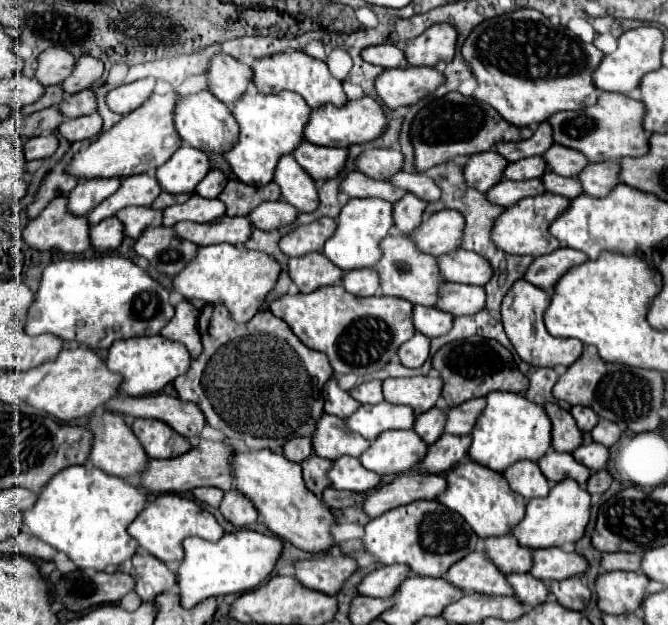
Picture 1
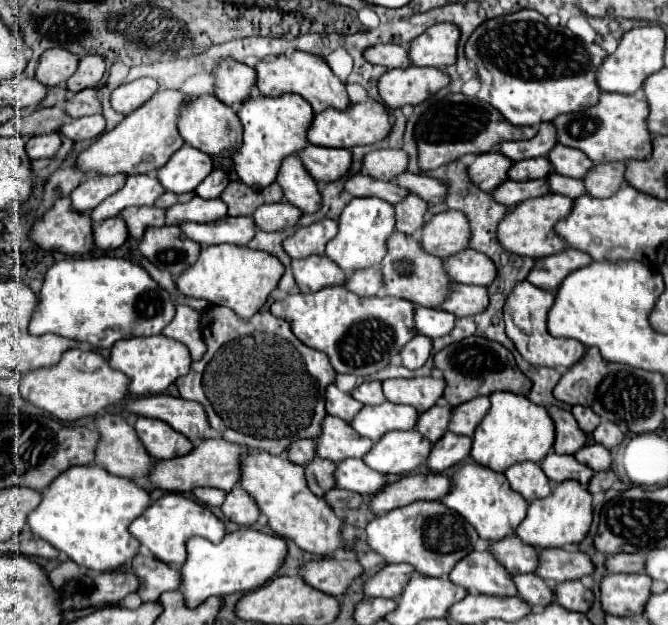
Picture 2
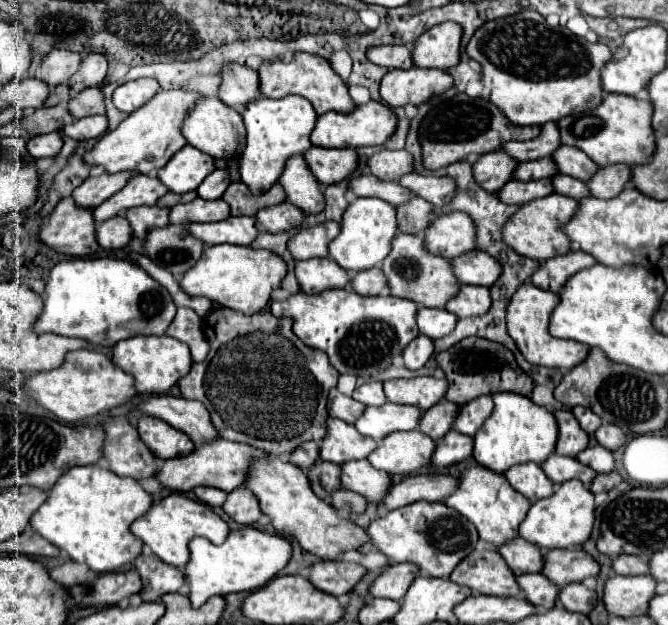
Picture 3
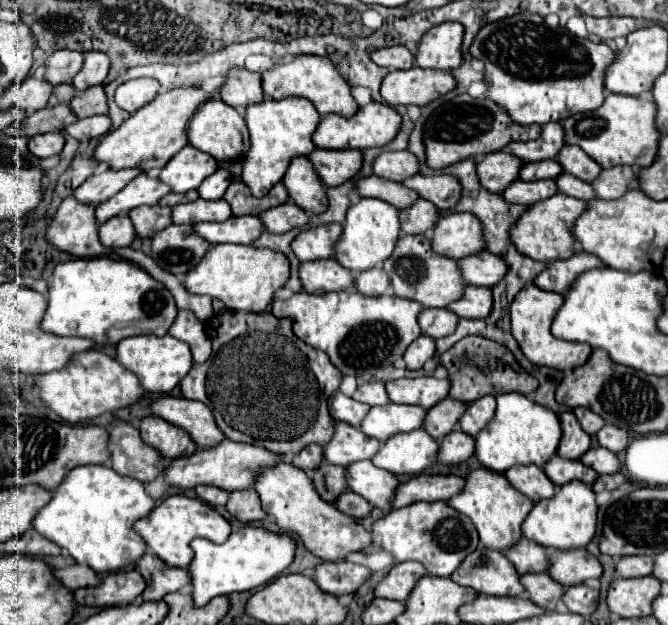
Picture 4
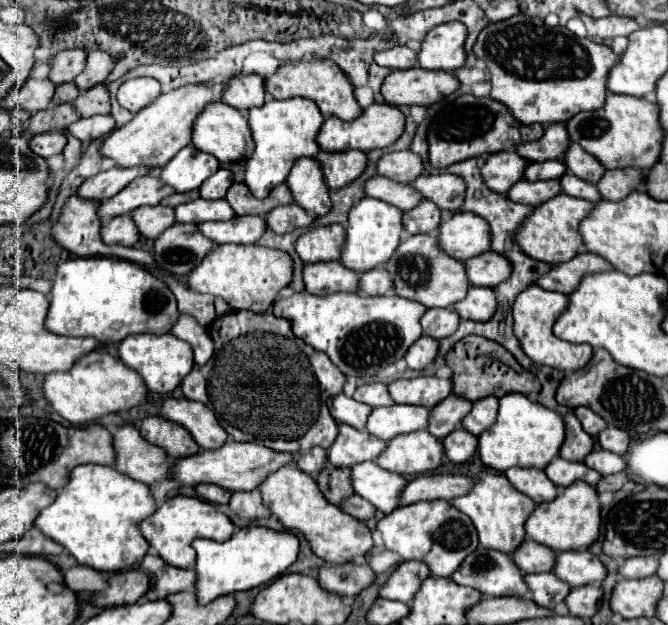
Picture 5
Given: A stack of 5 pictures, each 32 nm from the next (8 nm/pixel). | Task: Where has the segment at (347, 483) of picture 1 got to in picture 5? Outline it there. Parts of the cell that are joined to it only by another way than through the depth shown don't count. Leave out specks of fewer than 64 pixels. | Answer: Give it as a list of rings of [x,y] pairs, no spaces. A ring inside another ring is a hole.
[[[364,462],[352,466],[352,484],[358,496],[372,502],[380,512],[390,514],[400,508],[400,494],[408,480],[380,468],[376,462]]]

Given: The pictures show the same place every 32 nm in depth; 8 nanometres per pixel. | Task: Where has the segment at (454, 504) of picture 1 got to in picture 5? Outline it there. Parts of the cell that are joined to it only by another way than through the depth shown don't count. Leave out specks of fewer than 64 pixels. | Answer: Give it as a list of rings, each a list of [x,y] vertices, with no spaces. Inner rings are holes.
[[[494,472],[478,474],[476,484],[470,490],[470,494],[466,494],[462,498],[454,498],[452,504],[472,520],[472,524],[478,530],[480,544],[484,548],[500,550],[506,554],[512,554],[524,542],[524,538],[526,538],[524,524],[536,508],[534,500],[530,500],[522,492],[516,492],[516,488],[512,488],[512,484],[508,484],[508,478],[504,474],[494,474]]]

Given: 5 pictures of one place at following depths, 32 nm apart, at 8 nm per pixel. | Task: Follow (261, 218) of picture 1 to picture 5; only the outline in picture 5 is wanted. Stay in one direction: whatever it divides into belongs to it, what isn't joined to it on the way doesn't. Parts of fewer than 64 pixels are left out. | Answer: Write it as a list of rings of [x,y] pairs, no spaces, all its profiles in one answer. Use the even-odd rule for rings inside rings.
[[[288,204],[288,206],[278,206],[272,212],[266,214],[268,228],[276,234],[286,234],[296,228],[306,228],[314,222],[314,216],[308,214],[304,208],[298,204]]]

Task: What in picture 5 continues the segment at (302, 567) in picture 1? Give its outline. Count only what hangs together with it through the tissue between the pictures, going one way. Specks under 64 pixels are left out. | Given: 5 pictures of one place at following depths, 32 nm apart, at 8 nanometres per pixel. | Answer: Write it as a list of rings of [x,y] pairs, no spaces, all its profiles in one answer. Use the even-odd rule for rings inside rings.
[[[326,564],[318,570],[318,582],[328,592],[336,592],[340,596],[358,596],[364,588],[372,586],[376,574],[370,566],[358,564]]]

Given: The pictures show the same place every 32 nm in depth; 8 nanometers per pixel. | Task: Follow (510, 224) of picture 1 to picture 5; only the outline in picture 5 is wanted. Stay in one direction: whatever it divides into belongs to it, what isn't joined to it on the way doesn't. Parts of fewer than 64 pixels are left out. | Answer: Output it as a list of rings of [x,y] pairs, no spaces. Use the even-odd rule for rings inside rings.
[[[560,194],[540,206],[536,206],[534,214],[530,214],[516,234],[516,242],[522,246],[522,250],[542,262],[548,264],[562,264],[566,260],[572,260],[576,254],[584,250],[584,240],[580,238],[578,226],[580,222],[594,210],[594,204],[582,198],[572,198],[568,194]]]

